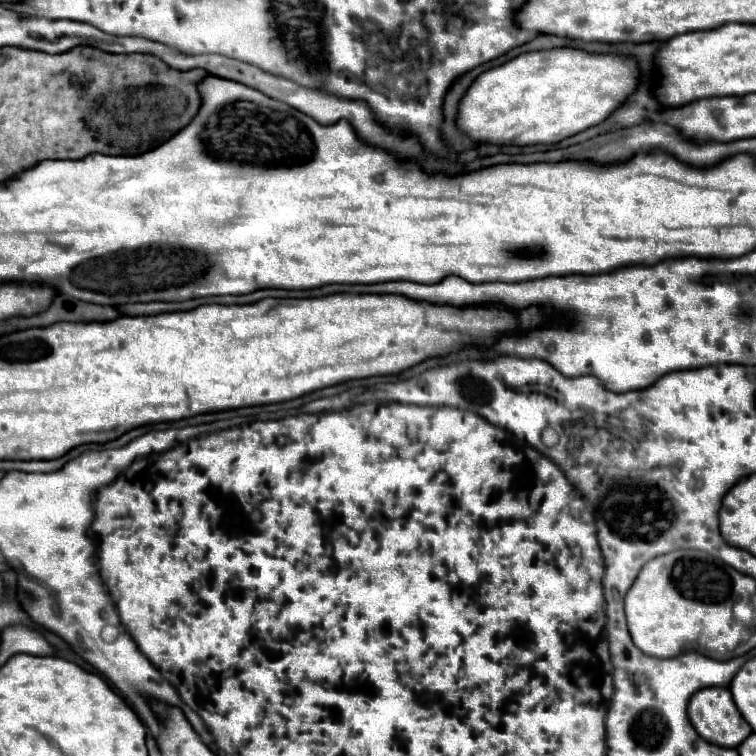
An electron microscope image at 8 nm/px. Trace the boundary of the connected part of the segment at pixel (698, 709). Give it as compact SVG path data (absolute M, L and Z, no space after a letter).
M710 686L710 688L702 688L698 690L688 704L688 716L692 726L696 728L696 732L712 744L718 746L726 746L726 748L736 748L738 744L742 744L742 740L746 740L746 736L752 734L750 724L746 724L746 720L742 718L742 714L738 712L730 690L724 686Z

